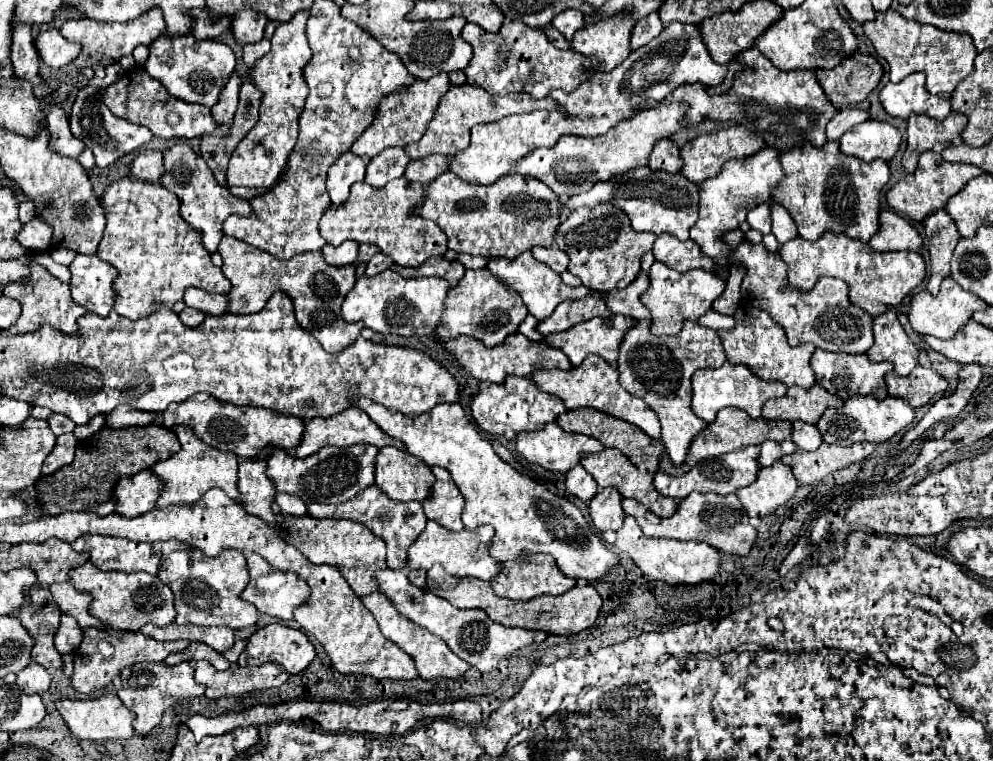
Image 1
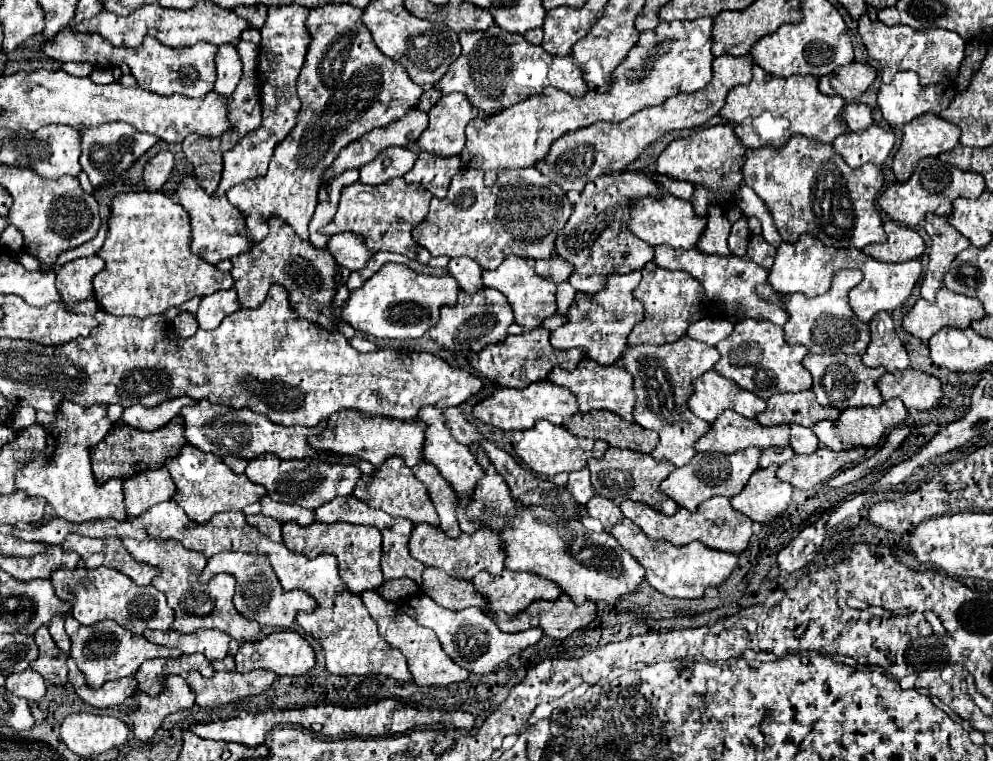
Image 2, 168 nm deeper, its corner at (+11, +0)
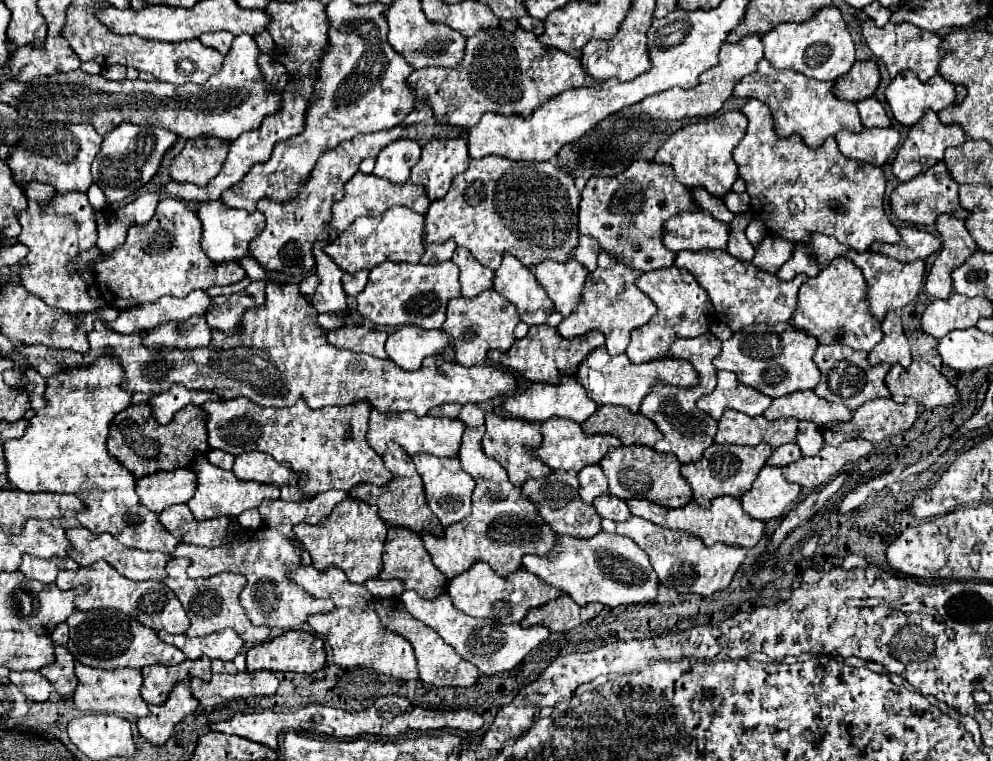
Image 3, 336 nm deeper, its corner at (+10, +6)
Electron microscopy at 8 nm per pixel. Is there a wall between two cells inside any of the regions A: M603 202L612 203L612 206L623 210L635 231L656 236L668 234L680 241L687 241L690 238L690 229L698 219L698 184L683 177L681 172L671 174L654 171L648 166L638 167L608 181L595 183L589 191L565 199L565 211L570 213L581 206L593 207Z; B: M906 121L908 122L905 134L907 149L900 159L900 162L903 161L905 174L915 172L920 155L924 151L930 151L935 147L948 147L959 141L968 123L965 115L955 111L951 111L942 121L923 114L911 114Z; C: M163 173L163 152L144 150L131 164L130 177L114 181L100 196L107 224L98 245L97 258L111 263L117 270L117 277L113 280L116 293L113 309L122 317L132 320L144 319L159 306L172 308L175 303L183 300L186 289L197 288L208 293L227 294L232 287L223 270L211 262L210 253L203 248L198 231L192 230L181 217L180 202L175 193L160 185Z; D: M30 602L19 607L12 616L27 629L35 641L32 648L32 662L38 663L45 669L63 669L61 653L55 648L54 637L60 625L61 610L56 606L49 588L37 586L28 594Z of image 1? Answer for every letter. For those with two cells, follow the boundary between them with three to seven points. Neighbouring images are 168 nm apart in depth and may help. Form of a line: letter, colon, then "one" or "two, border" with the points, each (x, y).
A: one
B: one
C: two, border (130, 177), (147, 182), (159, 182)
D: one

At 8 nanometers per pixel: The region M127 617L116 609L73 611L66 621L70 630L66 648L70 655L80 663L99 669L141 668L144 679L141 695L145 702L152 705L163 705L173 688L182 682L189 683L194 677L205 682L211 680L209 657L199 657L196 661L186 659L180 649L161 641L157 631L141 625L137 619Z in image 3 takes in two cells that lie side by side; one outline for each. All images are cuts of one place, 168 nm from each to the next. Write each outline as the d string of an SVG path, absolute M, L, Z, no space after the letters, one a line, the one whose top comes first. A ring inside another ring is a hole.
M116 609L73 611L66 621L70 630L66 648L70 655L80 663L105 670L143 668L156 664L175 666L186 661L184 653L161 641L157 631L141 625L137 619L127 617Z
M207 656L196 661L186 659L175 666L150 665L141 668L141 671L144 679L141 695L145 702L152 705L163 705L173 688L182 682L189 683L194 677L209 682L212 677L211 660Z

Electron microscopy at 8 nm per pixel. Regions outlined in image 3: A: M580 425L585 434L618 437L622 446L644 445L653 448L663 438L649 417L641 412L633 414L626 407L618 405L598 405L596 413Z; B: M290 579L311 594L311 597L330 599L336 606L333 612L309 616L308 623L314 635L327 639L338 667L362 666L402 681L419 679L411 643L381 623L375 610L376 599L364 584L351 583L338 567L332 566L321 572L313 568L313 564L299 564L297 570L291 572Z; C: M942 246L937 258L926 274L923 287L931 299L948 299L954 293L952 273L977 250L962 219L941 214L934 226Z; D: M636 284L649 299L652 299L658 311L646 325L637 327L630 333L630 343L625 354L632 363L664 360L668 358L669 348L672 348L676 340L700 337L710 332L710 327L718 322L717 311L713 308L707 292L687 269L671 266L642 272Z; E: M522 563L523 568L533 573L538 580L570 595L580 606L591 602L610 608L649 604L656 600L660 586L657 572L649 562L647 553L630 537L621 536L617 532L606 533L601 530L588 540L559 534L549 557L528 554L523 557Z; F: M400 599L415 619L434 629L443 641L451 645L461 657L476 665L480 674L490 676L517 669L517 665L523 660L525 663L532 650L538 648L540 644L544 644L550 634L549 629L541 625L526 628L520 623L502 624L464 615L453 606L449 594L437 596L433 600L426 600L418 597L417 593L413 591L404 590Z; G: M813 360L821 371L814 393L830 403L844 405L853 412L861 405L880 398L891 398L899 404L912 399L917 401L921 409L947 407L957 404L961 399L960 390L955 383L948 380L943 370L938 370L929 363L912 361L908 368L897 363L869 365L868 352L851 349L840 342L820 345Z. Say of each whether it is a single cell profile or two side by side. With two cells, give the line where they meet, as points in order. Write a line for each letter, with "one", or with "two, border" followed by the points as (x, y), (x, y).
A: one
B: one
C: one
D: one
E: one
F: one
G: two, border (891, 365), (884, 376), (884, 382), (890, 397)

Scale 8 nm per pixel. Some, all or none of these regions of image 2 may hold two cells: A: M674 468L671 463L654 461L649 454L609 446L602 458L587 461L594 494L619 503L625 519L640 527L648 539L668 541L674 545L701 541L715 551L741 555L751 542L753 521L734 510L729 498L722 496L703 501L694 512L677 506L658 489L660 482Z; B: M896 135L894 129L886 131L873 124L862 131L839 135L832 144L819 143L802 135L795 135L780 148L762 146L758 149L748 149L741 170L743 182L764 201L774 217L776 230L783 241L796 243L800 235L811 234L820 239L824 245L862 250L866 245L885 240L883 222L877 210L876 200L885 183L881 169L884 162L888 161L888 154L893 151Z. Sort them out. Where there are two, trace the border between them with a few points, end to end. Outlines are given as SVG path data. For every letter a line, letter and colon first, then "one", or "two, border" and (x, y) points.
A: two, border (619, 504), (626, 499), (636, 500), (667, 515), (671, 515), (679, 507)
B: two, border (831, 144), (844, 161), (854, 168), (866, 162), (871, 162), (881, 167)

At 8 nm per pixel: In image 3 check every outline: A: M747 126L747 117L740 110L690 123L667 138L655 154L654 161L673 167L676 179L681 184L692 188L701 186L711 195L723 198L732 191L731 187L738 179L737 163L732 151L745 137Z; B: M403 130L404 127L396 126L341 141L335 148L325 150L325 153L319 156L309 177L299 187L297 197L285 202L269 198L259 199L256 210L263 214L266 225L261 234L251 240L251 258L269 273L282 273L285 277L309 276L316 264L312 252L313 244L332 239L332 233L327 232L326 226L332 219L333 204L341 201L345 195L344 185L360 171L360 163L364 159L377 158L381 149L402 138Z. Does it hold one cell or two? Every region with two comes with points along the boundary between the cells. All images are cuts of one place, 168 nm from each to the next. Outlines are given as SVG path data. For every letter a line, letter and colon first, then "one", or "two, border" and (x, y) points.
A: one
B: one

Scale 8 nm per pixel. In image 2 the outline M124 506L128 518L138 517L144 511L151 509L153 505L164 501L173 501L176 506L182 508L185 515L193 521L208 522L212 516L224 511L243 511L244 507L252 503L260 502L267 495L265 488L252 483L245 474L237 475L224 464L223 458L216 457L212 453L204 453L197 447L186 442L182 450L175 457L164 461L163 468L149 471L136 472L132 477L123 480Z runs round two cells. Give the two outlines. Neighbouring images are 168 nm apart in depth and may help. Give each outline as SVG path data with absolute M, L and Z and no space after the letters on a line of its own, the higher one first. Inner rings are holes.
M186 442L175 457L164 461L163 468L169 471L176 486L171 501L182 508L193 521L208 522L212 516L224 511L243 511L244 507L260 502L267 495L265 488L252 483L245 474L237 475L224 464L223 458L204 453Z
M165 468L136 472L123 480L124 506L128 518L138 517L153 505L170 501L176 486Z

